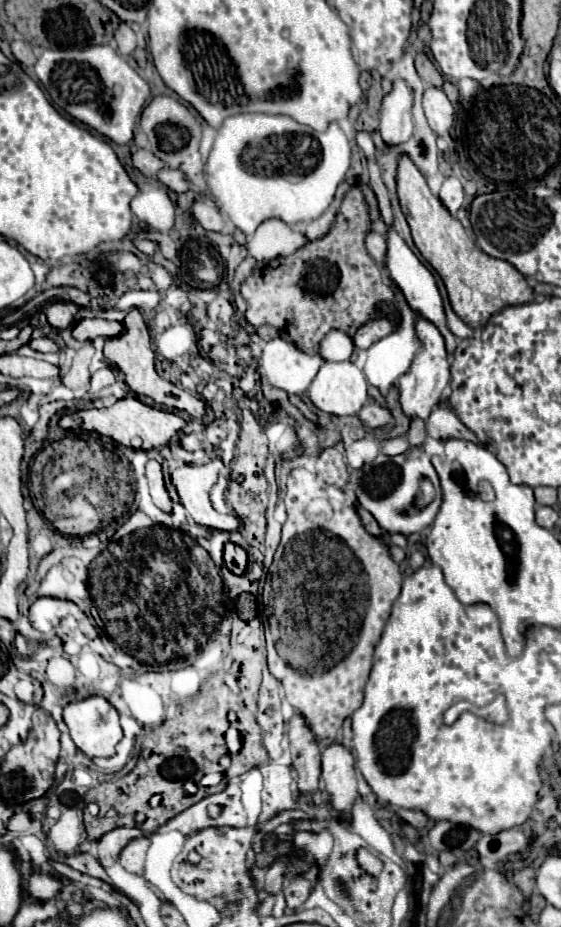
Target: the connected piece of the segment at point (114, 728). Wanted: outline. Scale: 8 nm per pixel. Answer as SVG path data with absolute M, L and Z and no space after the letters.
M89 696L89 698L79 700L79 702L69 702L63 708L63 720L69 726L69 734L75 742L75 746L79 750L83 750L85 754L89 754L91 758L113 756L117 744L123 738L123 732L121 732L121 726L119 726L119 714L103 696Z

